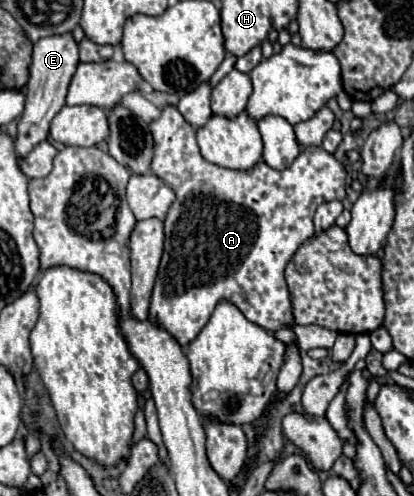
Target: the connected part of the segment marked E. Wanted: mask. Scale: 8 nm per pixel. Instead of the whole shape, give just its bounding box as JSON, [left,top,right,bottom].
[17,34,79,156]

